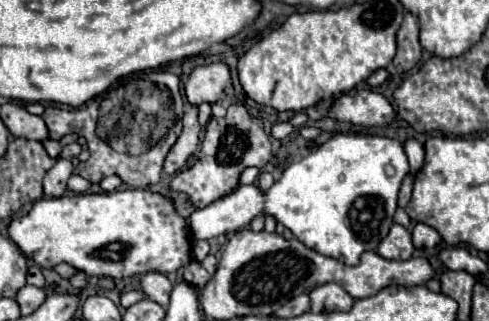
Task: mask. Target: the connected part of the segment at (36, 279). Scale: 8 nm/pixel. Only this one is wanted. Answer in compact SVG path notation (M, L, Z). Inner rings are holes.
M37 265L30 266L27 272L27 283L33 284L36 287L45 287L45 278L41 268Z

